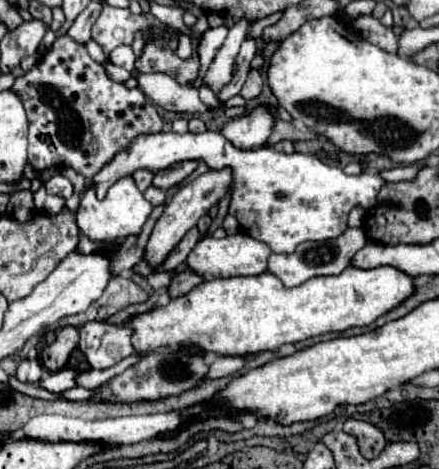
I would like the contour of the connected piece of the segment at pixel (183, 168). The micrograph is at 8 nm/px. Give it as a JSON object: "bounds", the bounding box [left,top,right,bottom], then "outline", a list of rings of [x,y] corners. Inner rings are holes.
{"bounds":[153,160,197,190],"outline":[[[191,160],[191,162],[177,162],[161,172],[155,172],[155,178],[153,178],[153,186],[161,188],[161,190],[167,190],[171,186],[177,186],[179,182],[183,182],[193,170],[197,168],[197,162]]]}

